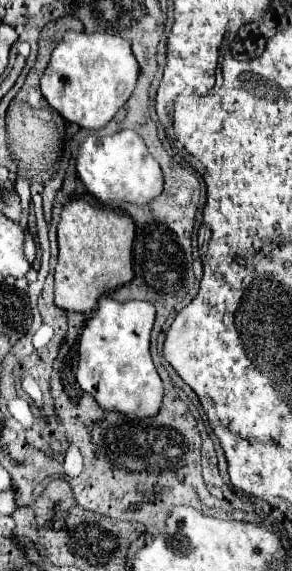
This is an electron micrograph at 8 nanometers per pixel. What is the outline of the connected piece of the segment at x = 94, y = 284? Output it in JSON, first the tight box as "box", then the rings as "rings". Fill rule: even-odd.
{"box":[55,200,135,314],"rings":[[[71,200],[61,210],[57,226],[59,262],[55,266],[55,304],[67,312],[91,314],[97,300],[133,278],[131,248],[135,238],[131,216],[111,208],[97,208],[85,200]]]}

